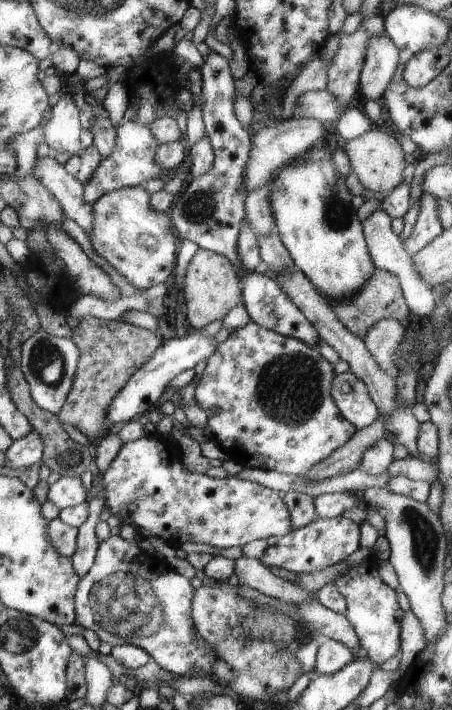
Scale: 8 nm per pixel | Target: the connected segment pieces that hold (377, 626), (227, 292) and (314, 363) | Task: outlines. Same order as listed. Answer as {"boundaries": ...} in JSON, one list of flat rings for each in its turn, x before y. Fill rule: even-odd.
{"boundaries":[[[376,562,354,566,331,582,345,598,345,616,359,636,361,648,378,666,399,652,401,618,405,613,398,605,396,591,380,578]],[[198,249,188,264,184,278,186,316,194,329,203,329,207,324,221,321,231,308,241,302,241,278,235,266,218,253]],[[250,320,239,329,233,330,227,340,219,342,214,354,207,358,207,366,202,373,202,378,195,385,195,401,202,410,210,414,207,428,212,432,211,436,216,443,227,454,228,460,234,460,244,467,304,477,312,466,330,456,339,446,348,442,348,439,352,438,352,435,357,431,353,424,341,416,334,399,331,397,331,382,335,374,334,364,324,359,316,346,306,344,294,337,278,334,276,331,264,328]]]}

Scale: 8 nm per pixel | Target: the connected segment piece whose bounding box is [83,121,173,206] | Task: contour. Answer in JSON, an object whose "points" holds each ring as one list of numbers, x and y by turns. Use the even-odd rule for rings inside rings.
{"points":[[136,121,121,122,116,128,116,146,111,154,102,158,88,182,83,184,83,199,92,206,103,194,126,187,144,185,152,178,168,178,173,173,164,171,155,163,156,149,159,142,154,138,152,131]]}

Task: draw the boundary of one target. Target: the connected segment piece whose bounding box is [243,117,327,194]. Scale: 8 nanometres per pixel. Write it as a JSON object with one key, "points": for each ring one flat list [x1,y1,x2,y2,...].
{"points":[[292,117,288,120,276,121,274,126,262,127,251,137,252,144,243,188,246,194,272,182,274,170,278,170,282,165,299,155,304,155,313,143,322,137,327,137,327,132,324,130,324,123,318,119]]}

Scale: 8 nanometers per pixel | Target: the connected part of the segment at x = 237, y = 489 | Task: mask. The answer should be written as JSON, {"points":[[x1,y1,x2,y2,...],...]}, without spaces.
{"points":[[147,432,142,438,124,443,101,473,101,482,107,510,118,517,121,525,136,528,140,539,162,538,176,547,186,542,200,542,221,549,243,547,250,541,267,539,272,535,281,537,292,531,289,510,282,493,232,475,215,479,206,473,190,472,178,457,173,442,162,440,158,434]]}

